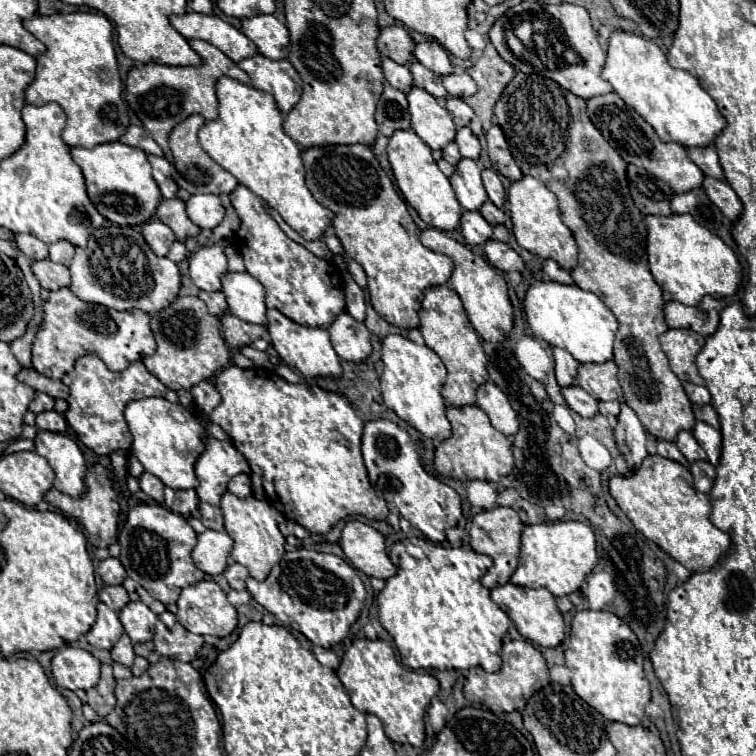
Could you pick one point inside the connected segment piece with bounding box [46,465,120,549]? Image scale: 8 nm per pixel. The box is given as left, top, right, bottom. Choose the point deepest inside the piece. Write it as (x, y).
(97, 509)

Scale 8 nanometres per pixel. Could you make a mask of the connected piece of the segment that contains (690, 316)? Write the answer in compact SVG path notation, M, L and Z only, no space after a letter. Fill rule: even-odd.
M706 295L698 305L688 307L678 301L670 301L664 307L666 323L674 329L692 329L704 337L712 335L720 323L722 303L710 295Z

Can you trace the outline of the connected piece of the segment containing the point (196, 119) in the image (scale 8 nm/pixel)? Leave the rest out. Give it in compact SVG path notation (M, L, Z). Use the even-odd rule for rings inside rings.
M190 115L186 117L180 125L174 127L174 131L170 133L168 145L170 151L174 155L174 167L176 171L192 185L192 193L214 193L214 195L222 195L222 193L232 193L238 187L236 177L232 177L226 169L222 169L200 145L198 145L198 129L206 123L206 119L202 119L202 115Z

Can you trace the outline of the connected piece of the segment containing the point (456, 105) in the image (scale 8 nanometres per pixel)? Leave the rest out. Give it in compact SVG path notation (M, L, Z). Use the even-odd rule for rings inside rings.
M448 97L446 99L446 109L450 111L450 115L452 115L452 119L454 119L458 129L466 127L470 123L470 119L474 117L474 111L462 99L458 99L458 97Z

